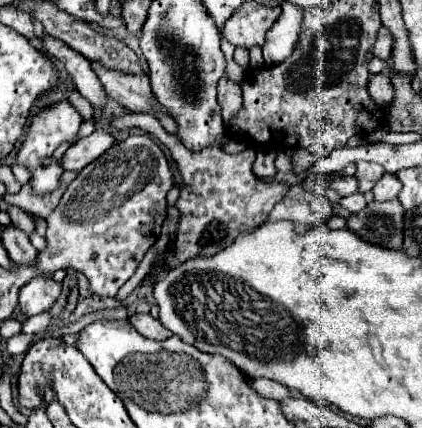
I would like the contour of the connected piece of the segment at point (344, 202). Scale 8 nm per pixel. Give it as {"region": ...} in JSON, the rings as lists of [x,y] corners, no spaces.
{"region":[[[352,193],[352,195],[348,195],[348,197],[342,197],[342,199],[340,199],[340,207],[348,209],[350,213],[354,213],[354,211],[358,211],[358,209],[364,209],[364,207],[366,207],[364,195]]]}

